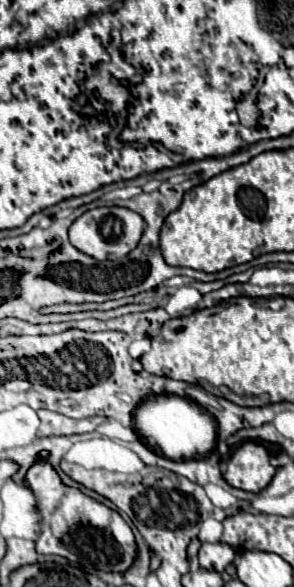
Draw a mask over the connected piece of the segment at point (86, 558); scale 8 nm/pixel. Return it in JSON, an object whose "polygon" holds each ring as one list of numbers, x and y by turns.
{"polygon":[[41,451,39,459,29,467,27,485,37,501,37,513,41,517,39,535,35,541,37,553,61,555,73,563,99,571,125,571,137,557,137,545,131,527,123,517,107,505,91,499,77,487,69,487,61,481,55,467,49,463,49,453]]}

